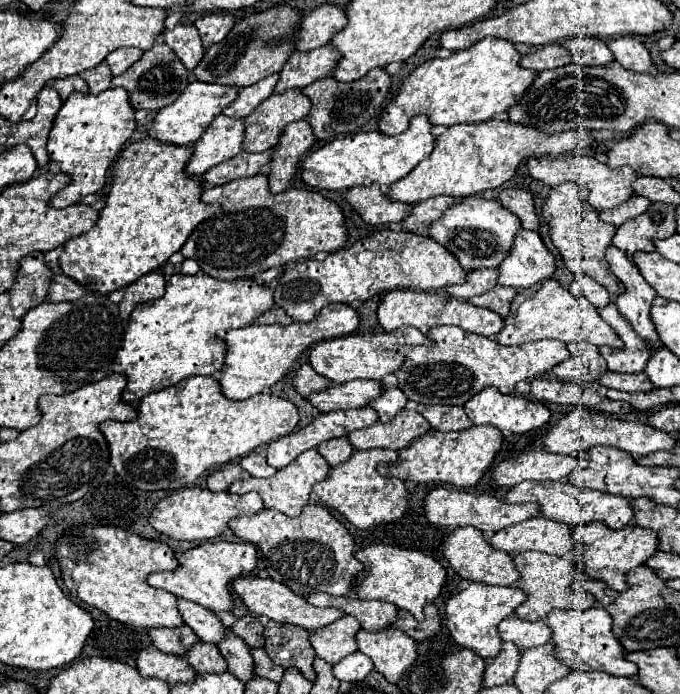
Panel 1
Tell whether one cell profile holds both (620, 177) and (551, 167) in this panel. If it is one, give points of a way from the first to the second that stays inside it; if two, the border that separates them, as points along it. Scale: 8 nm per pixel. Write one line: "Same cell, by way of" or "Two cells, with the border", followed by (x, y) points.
Same cell, by way of (614, 177)

